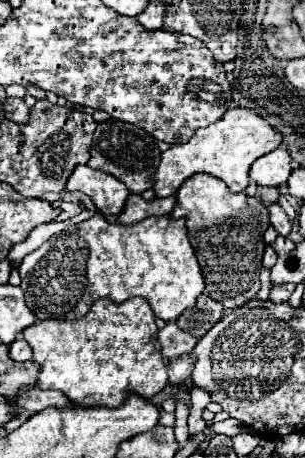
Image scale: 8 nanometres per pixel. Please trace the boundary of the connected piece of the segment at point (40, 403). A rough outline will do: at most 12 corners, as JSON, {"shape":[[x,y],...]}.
{"shape":[[28,388],[18,406],[30,414],[46,408],[72,408],[58,390]]}

